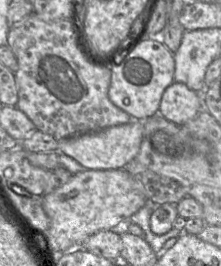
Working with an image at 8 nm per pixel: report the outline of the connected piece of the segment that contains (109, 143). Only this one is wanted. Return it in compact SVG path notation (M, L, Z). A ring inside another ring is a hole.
M135 120L127 124L64 138L58 141L58 151L73 158L88 170L122 169L136 158L142 142L143 129L143 120Z

